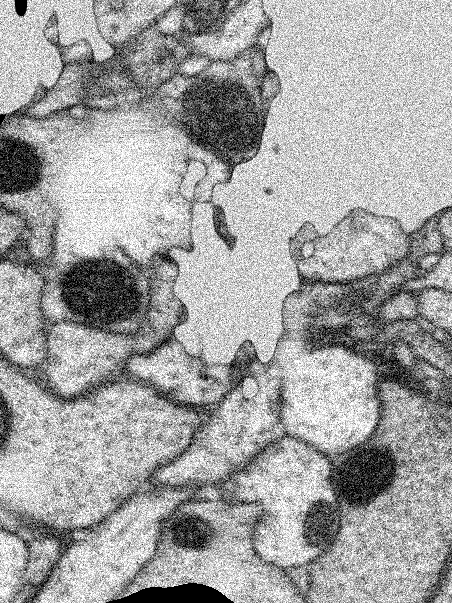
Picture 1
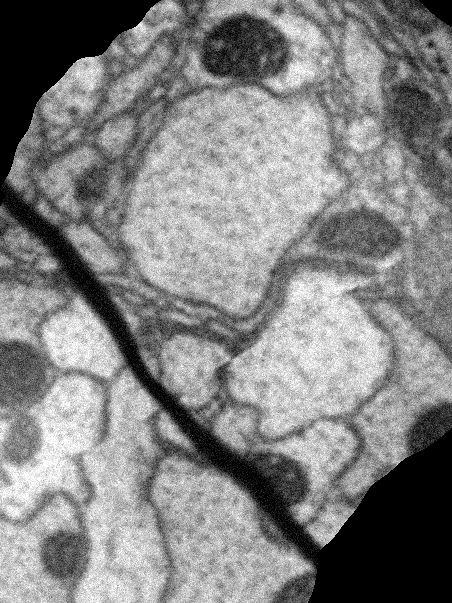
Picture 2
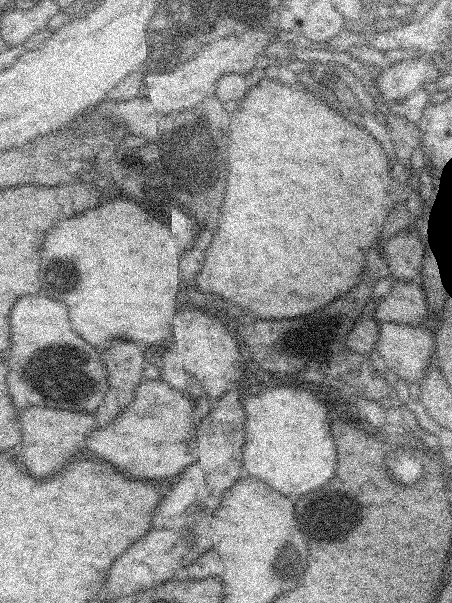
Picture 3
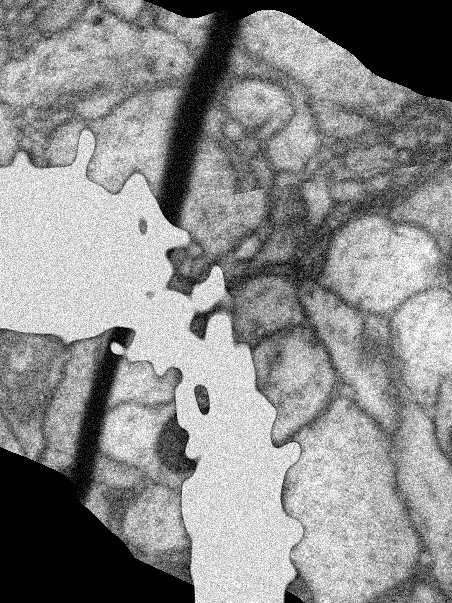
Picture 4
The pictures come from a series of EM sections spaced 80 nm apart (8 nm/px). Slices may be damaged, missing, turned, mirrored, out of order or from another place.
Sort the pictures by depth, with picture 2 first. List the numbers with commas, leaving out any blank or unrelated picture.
2, 4, 1, 3

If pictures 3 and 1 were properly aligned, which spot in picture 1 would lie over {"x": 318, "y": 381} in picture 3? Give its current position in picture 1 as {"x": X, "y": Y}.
{"x": 362, "y": 343}

